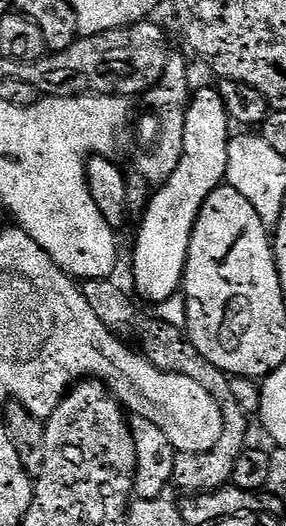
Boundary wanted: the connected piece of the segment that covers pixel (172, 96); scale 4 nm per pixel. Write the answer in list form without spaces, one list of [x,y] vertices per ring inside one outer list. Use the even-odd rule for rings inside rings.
[[[173,55],[168,62],[168,69],[164,71],[160,83],[155,84],[146,94],[150,112],[157,116],[161,123],[160,137],[155,147],[151,149],[152,157],[144,160],[138,168],[139,175],[148,181],[153,189],[159,190],[174,178],[174,172],[182,162],[184,153],[184,139],[186,138],[186,110],[188,101],[192,99],[193,85],[188,85],[188,64],[182,57]]]

